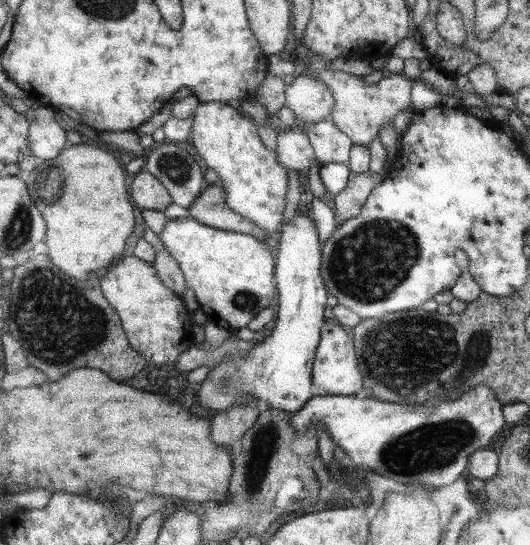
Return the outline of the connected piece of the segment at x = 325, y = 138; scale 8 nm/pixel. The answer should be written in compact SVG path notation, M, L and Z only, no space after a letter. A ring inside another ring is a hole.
M326 119L304 126L304 134L312 145L314 158L319 165L337 163L347 165L353 141Z

